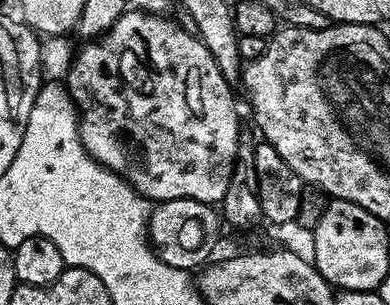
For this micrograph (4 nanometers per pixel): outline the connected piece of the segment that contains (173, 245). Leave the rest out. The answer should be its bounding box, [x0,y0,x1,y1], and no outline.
[148,199,224,271]

